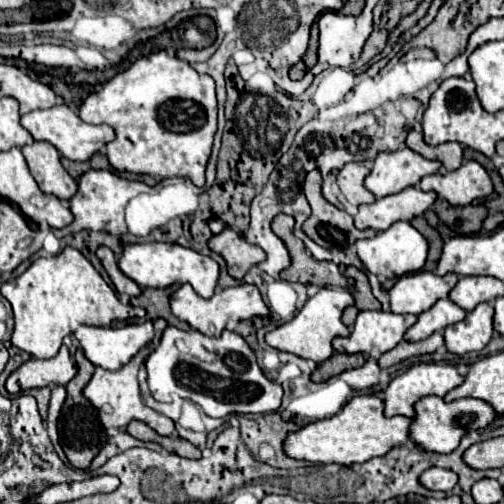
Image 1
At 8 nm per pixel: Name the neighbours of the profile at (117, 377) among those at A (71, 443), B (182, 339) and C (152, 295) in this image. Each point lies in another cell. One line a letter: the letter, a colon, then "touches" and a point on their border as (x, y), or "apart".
A: touches (92, 403)
B: touches (157, 344)
C: touches (163, 317)

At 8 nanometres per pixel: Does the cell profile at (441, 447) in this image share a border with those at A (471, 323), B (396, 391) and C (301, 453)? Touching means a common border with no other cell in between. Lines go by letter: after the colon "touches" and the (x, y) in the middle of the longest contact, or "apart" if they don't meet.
A: apart
B: touches (424, 397)
C: touches (409, 428)

